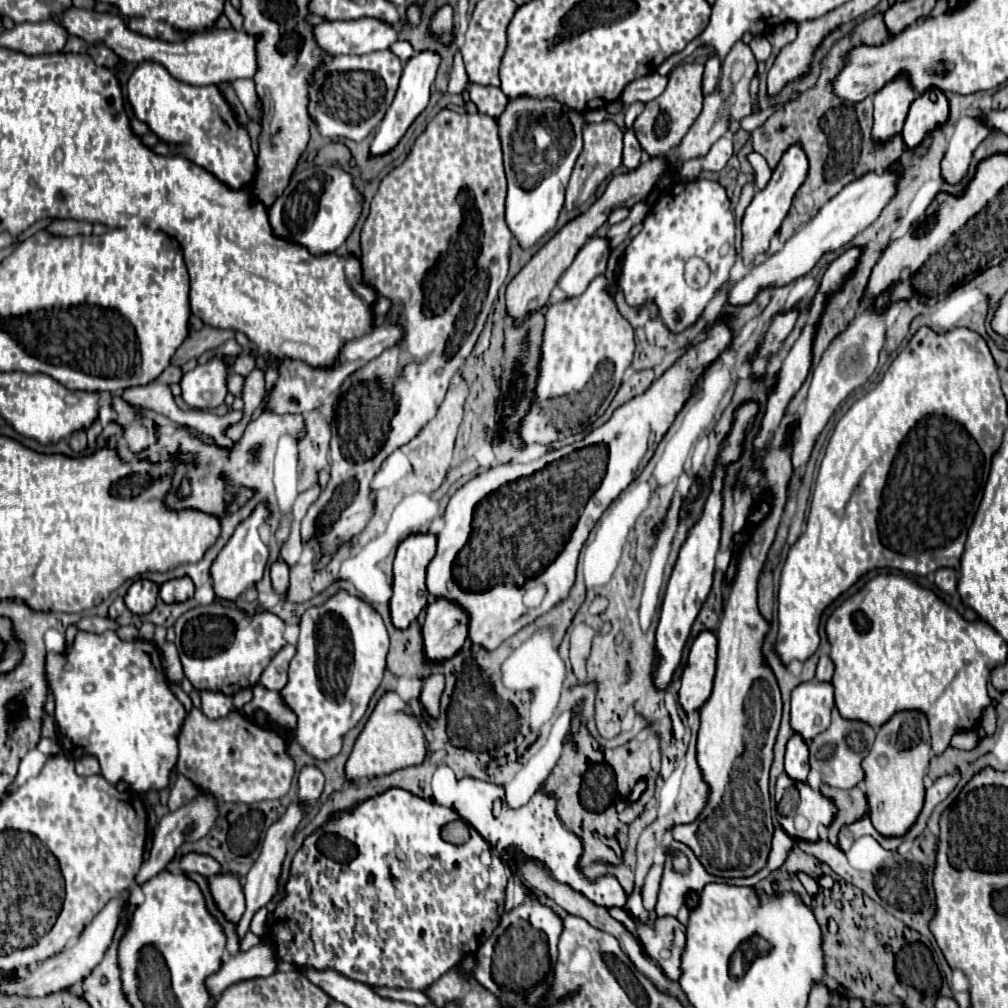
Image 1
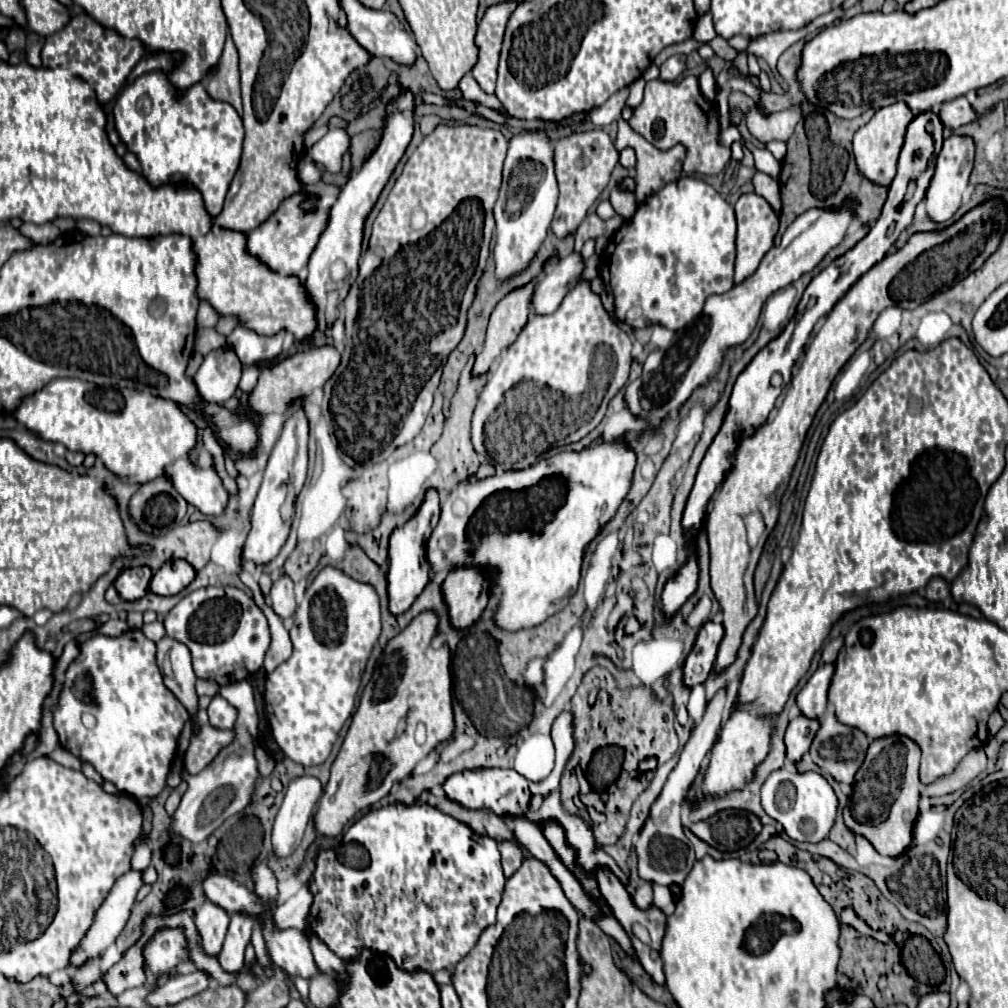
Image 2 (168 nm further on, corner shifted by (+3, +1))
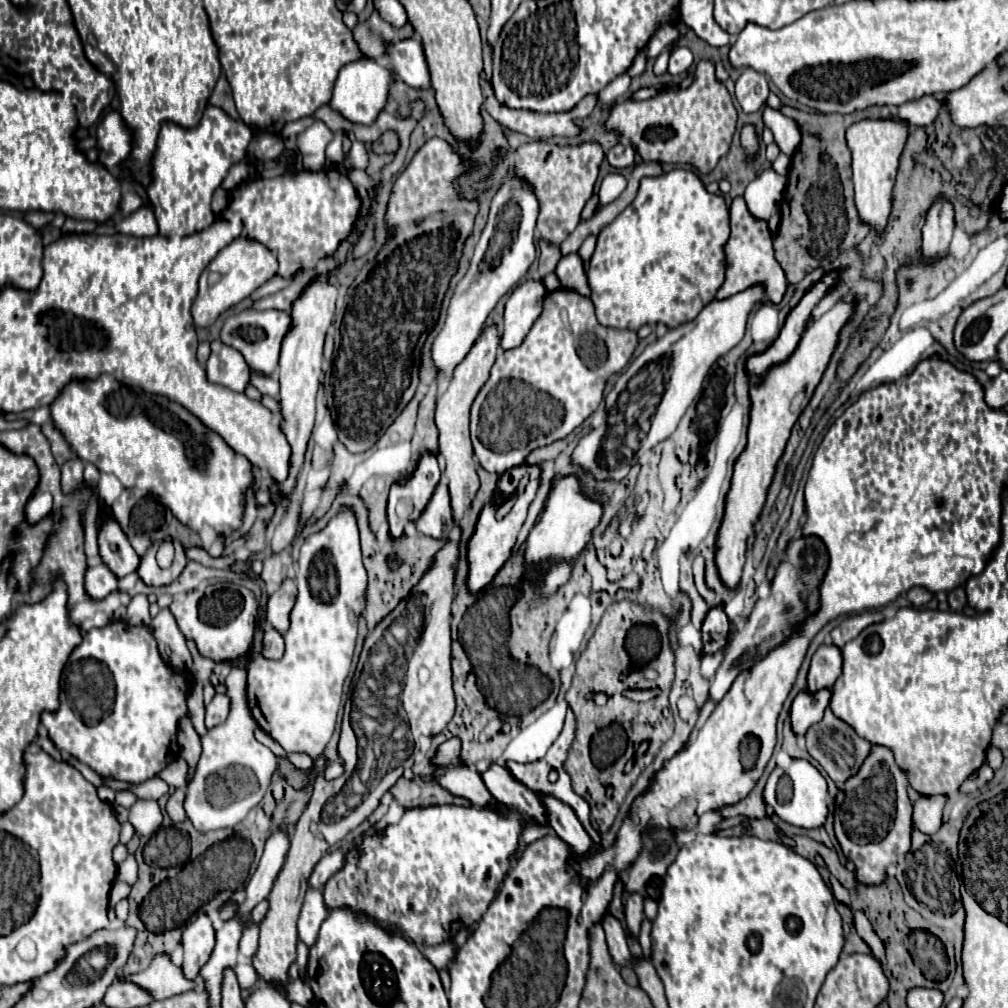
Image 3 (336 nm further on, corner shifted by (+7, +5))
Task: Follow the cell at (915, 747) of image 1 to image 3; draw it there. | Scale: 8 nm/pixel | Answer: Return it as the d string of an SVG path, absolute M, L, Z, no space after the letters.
M874 747L872 755L862 763L860 771L844 785L844 815L836 821L836 839L842 853L854 863L856 881L862 885L880 885L886 881L888 865L910 851L912 835L912 803L906 793L906 773L894 763L892 751Z

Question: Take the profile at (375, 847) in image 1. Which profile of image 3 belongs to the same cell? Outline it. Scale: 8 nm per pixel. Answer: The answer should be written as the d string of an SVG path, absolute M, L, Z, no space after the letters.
M502 803L488 807L432 805L408 809L396 825L364 837L362 843L346 855L344 867L324 885L326 907L350 907L352 911L366 913L380 927L396 927L394 931L418 947L450 941L464 925L478 921L486 913L512 867L512 855L520 845L520 831L528 825L528 817Z

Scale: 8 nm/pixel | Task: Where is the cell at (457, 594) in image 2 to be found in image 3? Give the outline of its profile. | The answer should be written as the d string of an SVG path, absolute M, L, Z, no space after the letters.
M524 463L524 465L518 465L516 469L508 469L500 477L500 483L496 485L496 491L494 491L490 503L484 505L476 531L468 543L468 565L470 565L468 587L470 587L470 591L478 593L480 589L484 589L484 585L490 585L494 575L498 573L498 569L510 557L510 553L516 545L518 531L526 519L528 507L540 487L540 473L542 473L542 469L538 465Z

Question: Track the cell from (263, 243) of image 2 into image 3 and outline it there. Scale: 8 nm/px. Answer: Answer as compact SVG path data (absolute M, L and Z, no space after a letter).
M246 237L234 239L230 245L226 245L204 269L198 283L198 295L196 301L192 301L192 317L196 327L210 327L224 311L236 307L242 299L250 297L254 289L264 285L268 279L274 277L278 269L276 255L268 251L264 245L256 241L248 241Z

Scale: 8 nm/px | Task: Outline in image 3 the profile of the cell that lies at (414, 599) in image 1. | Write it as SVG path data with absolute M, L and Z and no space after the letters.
M422 453L414 473L404 483L390 487L388 523L390 535L400 537L404 525L414 521L430 501L440 479L440 467L432 453Z

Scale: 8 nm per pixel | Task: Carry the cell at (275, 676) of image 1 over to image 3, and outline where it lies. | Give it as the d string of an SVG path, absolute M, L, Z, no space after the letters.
M266 627L264 631L264 645L262 645L262 655L266 659L280 659L284 655L284 639L274 627Z

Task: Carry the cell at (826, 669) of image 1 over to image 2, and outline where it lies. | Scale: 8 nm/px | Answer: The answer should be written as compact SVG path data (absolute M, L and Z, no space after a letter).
M842 637L828 641L828 643L824 645L824 649L822 649L822 663L834 663L836 657L838 657L840 647L842 647Z

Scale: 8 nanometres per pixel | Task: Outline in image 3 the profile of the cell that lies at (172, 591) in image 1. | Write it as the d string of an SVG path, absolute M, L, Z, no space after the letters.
M174 541L174 559L172 559L172 565L168 569L160 569L158 563L156 563L156 547L150 547L142 559L140 559L140 565L138 565L138 575L140 579L146 583L146 585L154 585L154 587L162 587L162 585L168 585L172 583L180 573L182 569L186 567L186 553L184 553L184 547L180 545L180 541Z

